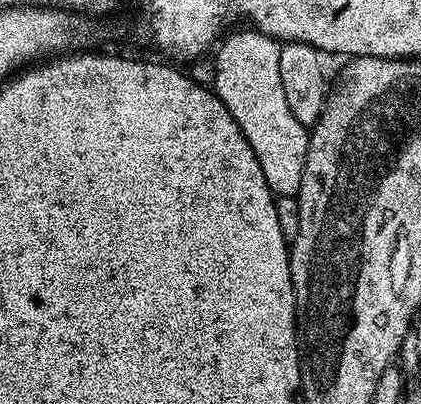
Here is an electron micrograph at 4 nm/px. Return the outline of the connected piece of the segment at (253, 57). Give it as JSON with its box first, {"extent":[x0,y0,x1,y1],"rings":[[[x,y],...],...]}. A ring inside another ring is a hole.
{"extent":[212,29,308,175],"rings":[[[253,29],[245,30],[234,31],[231,35],[229,32],[217,44],[212,90],[224,101],[236,125],[240,125],[240,133],[248,137],[248,145],[252,145],[252,153],[256,153],[256,161],[260,161],[264,175],[270,175],[270,135],[307,135],[308,128],[296,121],[284,97],[279,40]]]}

